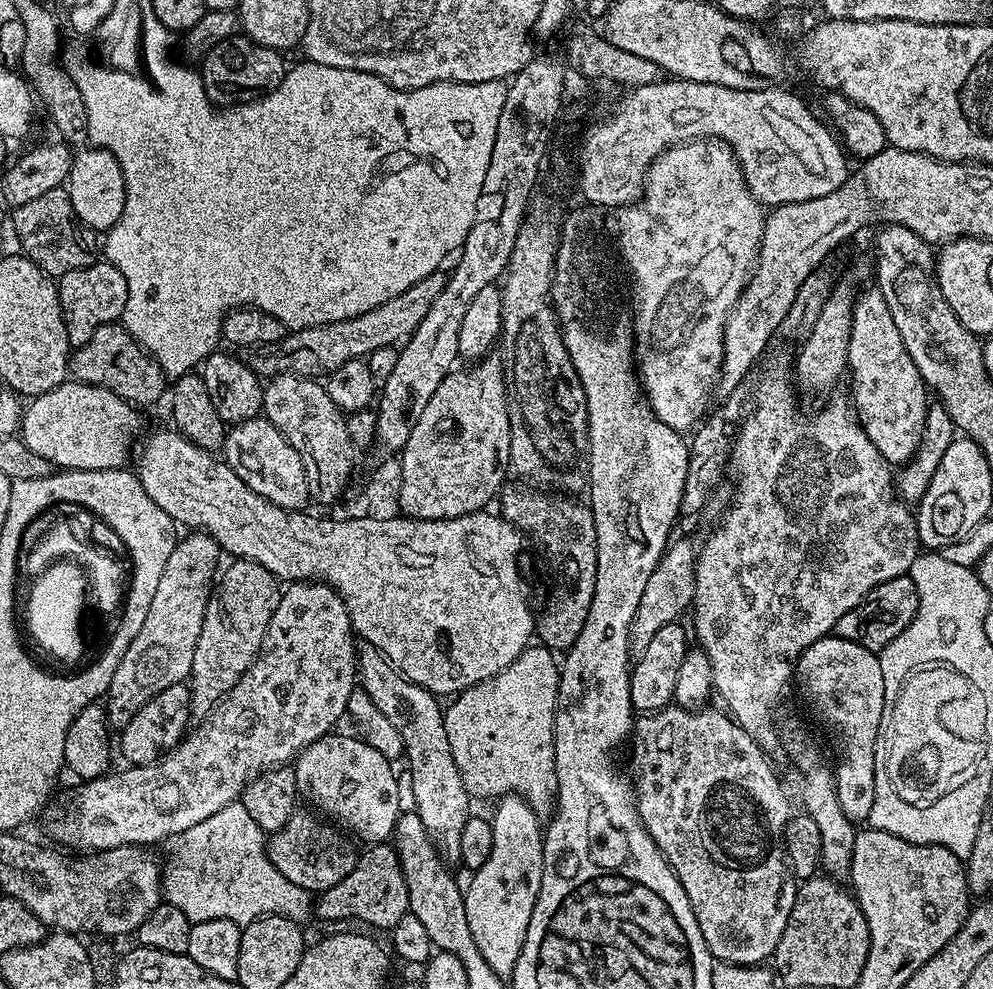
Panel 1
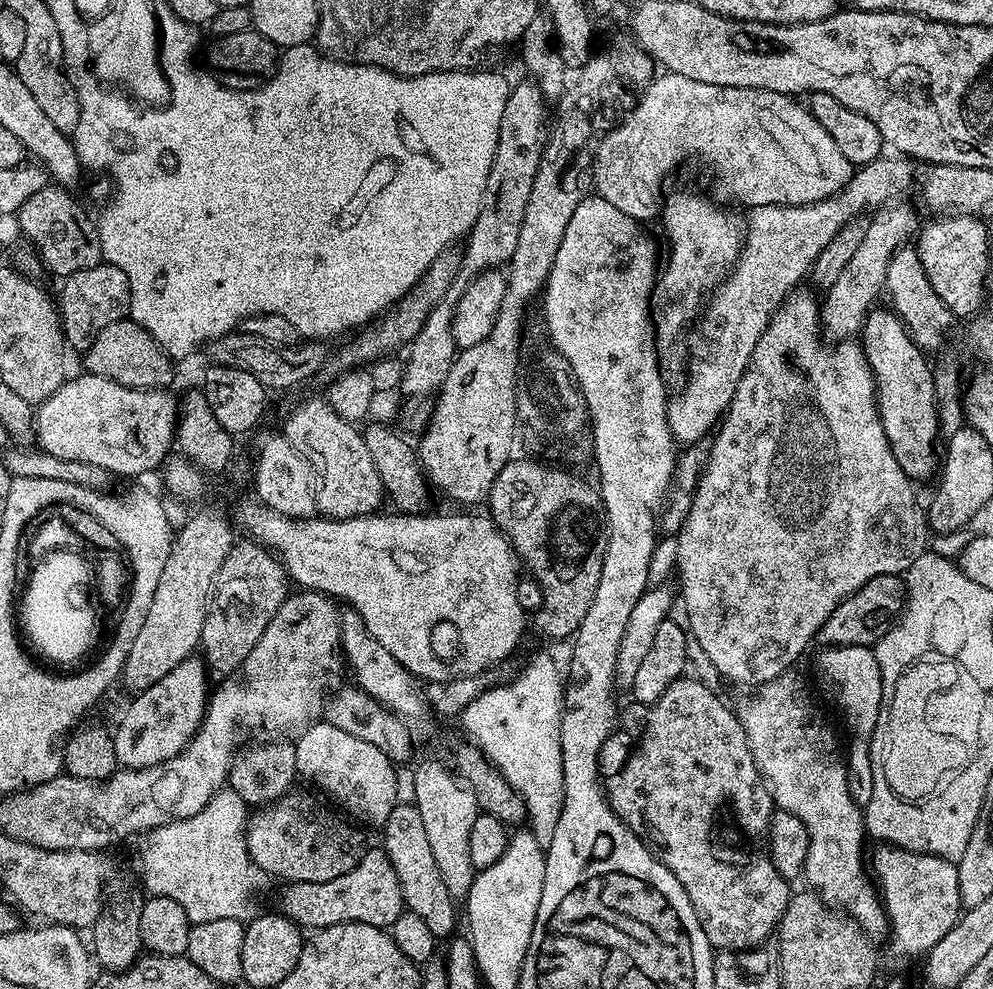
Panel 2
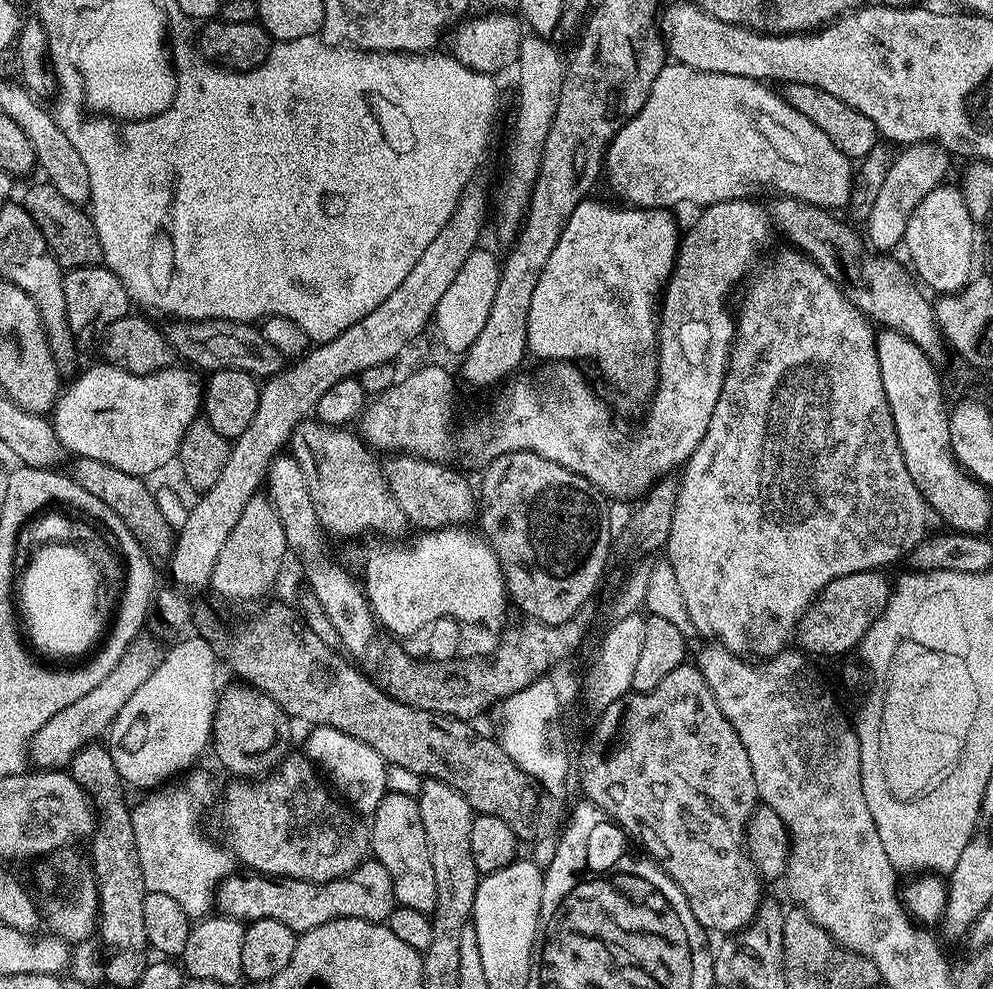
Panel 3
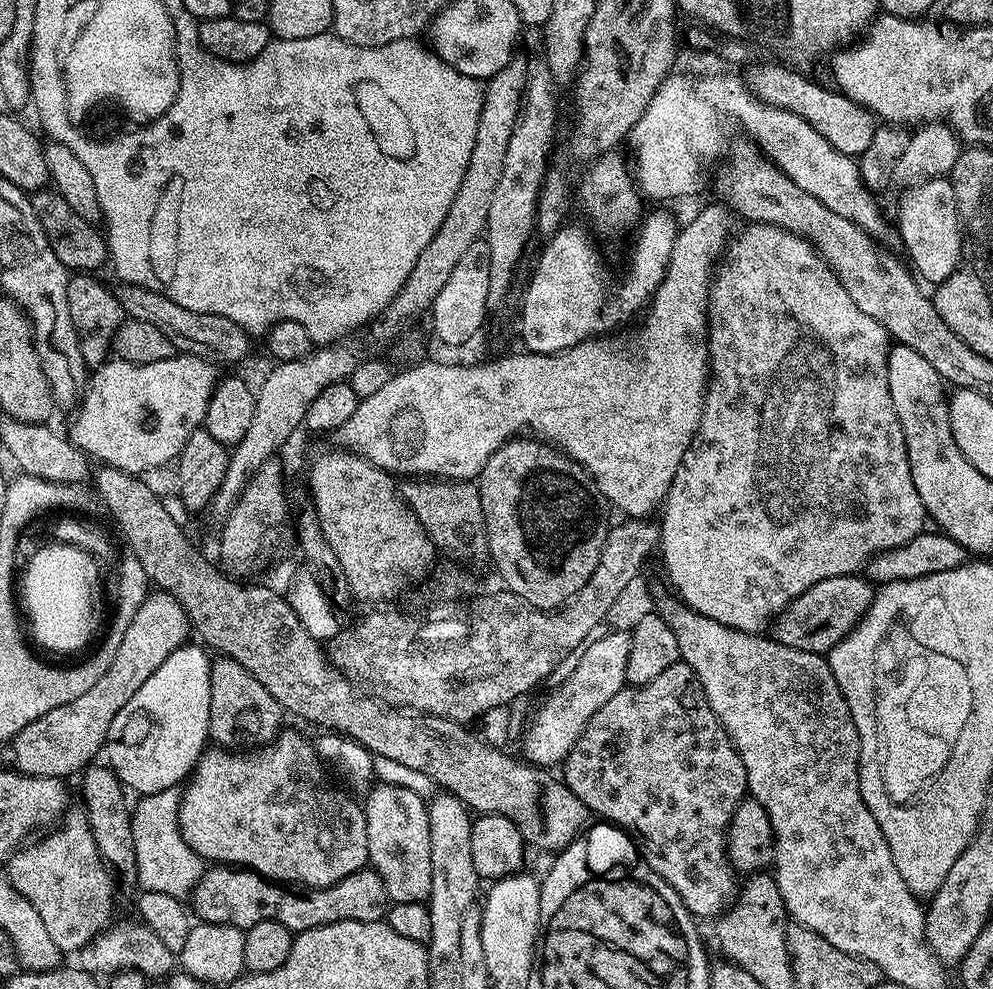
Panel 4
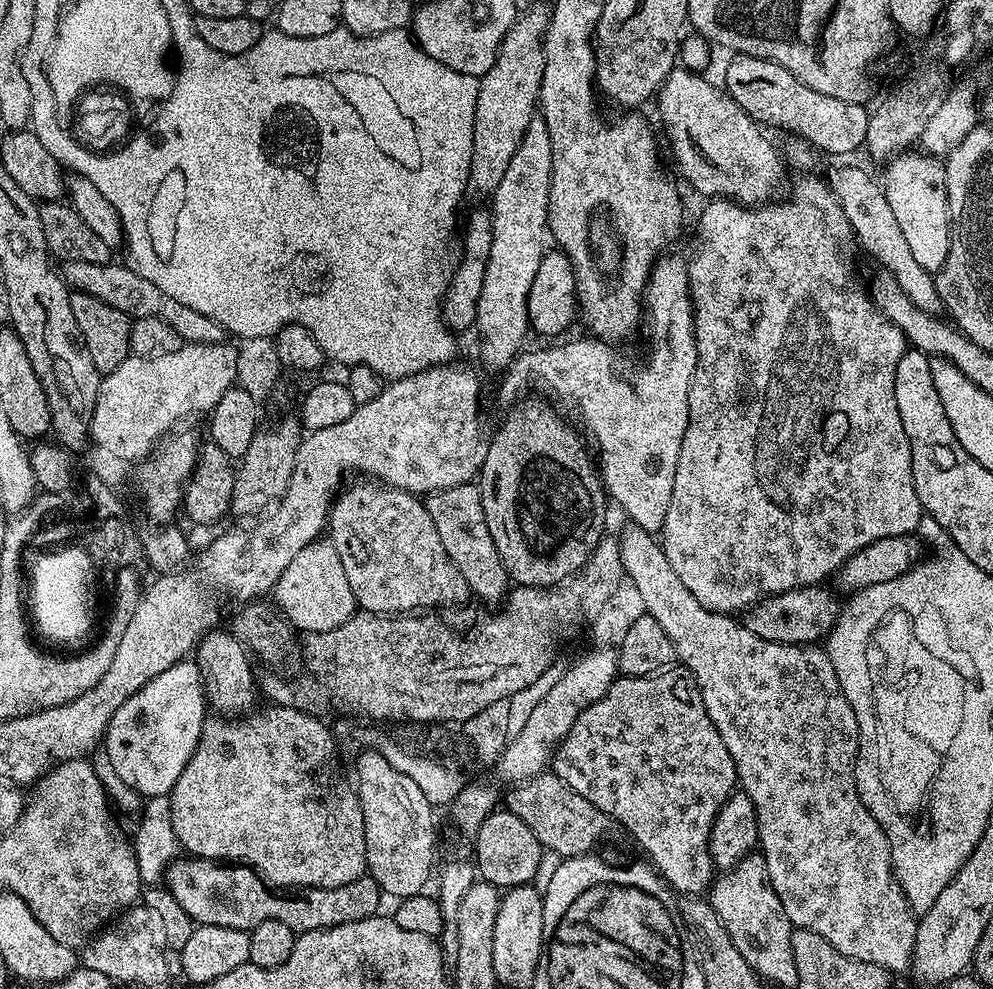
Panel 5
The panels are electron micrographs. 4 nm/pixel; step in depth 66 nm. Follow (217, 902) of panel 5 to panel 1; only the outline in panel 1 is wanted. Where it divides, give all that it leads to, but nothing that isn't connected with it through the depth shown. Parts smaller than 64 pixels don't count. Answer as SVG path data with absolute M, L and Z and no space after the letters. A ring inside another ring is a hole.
M391 843L373 844L359 853L354 870L342 878L330 890L319 893L314 900L314 908L324 920L352 920L368 923L373 928L391 930L398 918L408 912L408 891L406 878L402 874L400 859Z

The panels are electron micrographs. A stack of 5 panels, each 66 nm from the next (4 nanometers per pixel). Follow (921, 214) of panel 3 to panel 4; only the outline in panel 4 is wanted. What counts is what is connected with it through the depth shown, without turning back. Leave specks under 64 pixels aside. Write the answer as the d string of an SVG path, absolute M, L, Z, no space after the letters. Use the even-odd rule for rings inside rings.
M937 178L909 187L905 192L908 193L901 198L900 213L896 216L900 223L900 240L912 259L915 275L921 281L929 280L929 285L941 284L960 267L964 255L964 238L954 190L947 179Z

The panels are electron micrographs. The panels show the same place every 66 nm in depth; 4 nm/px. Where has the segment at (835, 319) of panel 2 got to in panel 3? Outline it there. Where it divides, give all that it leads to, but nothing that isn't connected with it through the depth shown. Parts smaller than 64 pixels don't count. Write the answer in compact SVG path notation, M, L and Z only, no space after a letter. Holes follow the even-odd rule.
M935 143L909 144L901 152L904 153L891 161L889 173L886 174L886 182L883 183L882 190L875 199L874 210L871 211L866 223L867 243L871 247L873 244L876 247L873 249L880 254L891 253L891 248L895 244L897 247L903 241L906 226L910 222L910 214L914 214L918 202L922 202L922 198L926 198L930 190L941 187L945 181L944 175L948 172L949 153Z

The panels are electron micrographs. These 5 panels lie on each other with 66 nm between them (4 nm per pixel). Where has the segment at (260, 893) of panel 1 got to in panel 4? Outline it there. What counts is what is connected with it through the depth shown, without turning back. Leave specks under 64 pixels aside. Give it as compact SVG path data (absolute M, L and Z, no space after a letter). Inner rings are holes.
M175 787L139 797L131 811L131 834L134 837L134 878L139 882L139 887L145 892L170 894L185 899L203 876L204 860L182 838L178 822L181 795L181 791Z

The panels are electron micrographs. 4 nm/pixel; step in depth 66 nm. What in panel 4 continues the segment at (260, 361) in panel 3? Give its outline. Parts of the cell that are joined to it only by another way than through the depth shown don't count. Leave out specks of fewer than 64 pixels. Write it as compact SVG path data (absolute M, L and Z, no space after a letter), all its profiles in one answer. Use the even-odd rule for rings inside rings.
M121 283L119 287L115 293L125 313L138 322L150 322L150 326L158 326L158 330L170 338L177 353L197 356L217 366L240 364L247 358L253 337L242 326L238 326L238 322L230 322L230 318L222 318L222 314L186 310L186 306L178 306L178 302L166 298L163 292L145 288L142 284Z

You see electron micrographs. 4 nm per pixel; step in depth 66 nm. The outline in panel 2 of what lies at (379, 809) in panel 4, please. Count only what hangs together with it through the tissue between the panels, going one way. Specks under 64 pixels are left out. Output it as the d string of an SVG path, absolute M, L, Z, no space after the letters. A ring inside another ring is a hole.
M397 803L390 810L390 816L382 825L384 853L390 858L390 866L394 866L394 874L398 874L398 882L402 886L404 907L409 912L418 914L422 922L438 938L451 937L456 928L457 901L442 883L442 874L438 874L438 866L434 863L434 854L430 854L430 842L426 838L426 830L422 827L422 814L418 814L415 803Z

